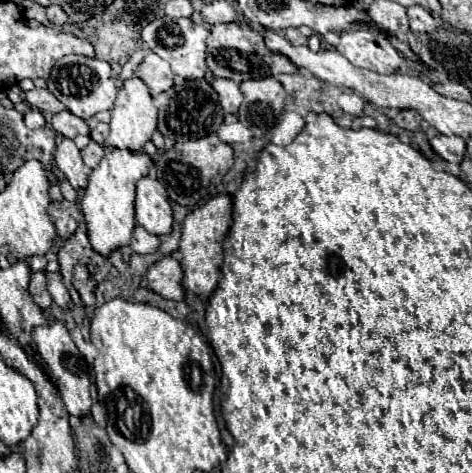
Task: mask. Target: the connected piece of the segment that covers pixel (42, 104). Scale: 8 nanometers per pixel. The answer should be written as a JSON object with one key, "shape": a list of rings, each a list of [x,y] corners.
{"shape":[[[34,88],[34,90],[26,92],[26,102],[32,108],[38,108],[40,112],[46,112],[46,114],[56,114],[56,112],[64,110],[64,104],[54,94],[50,94],[46,88],[44,90]]]}

